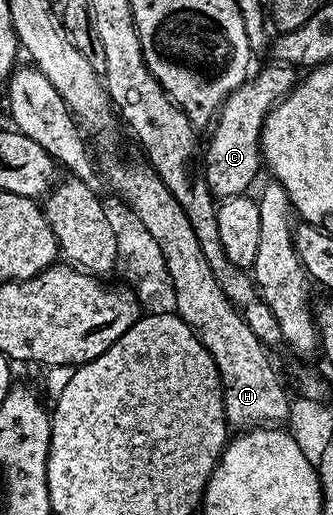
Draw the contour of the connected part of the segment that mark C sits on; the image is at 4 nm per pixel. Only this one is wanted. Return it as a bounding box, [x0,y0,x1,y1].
[201,63,297,198]

